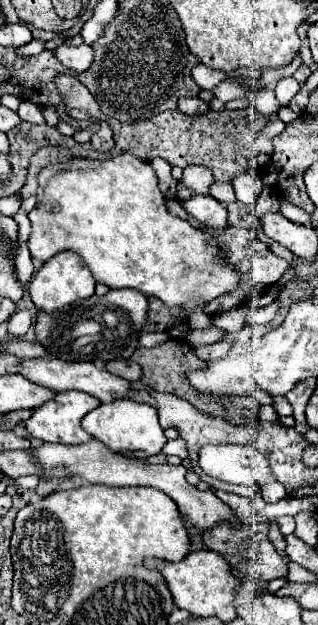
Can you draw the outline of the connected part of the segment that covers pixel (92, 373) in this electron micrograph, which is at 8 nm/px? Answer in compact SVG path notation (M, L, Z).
M38 358L38 360L22 360L22 374L46 388L52 388L56 392L64 392L64 390L82 390L88 392L92 396L96 396L102 404L106 402L114 402L114 400L122 400L130 394L130 382L110 374L104 368L96 368L92 362L64 362L60 358Z

